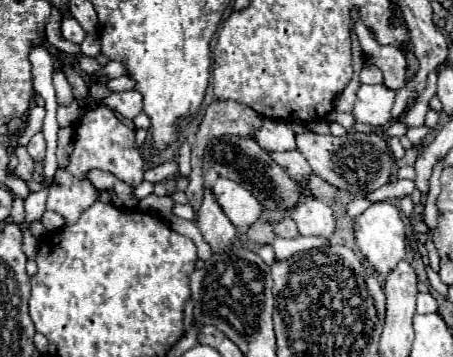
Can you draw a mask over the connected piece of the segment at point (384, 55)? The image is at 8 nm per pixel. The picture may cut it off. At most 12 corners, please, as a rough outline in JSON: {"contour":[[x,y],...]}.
{"contour":[[363,22],[355,32],[365,56],[381,68],[385,86],[405,84],[405,56],[379,46]]}

